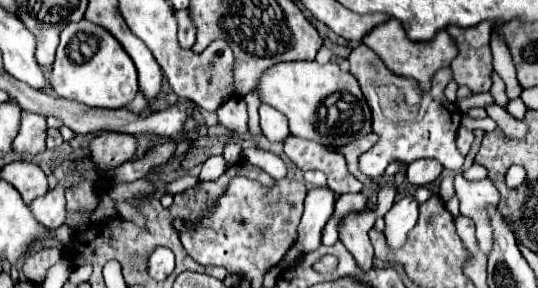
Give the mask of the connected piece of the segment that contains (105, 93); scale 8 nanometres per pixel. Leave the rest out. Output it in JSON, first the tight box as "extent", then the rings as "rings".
{"extent":[48,20,138,108],"rings":[[[86,20],[70,22],[60,32],[56,62],[48,80],[60,98],[76,100],[92,108],[124,108],[138,92],[136,66],[132,58],[108,30]]]}

